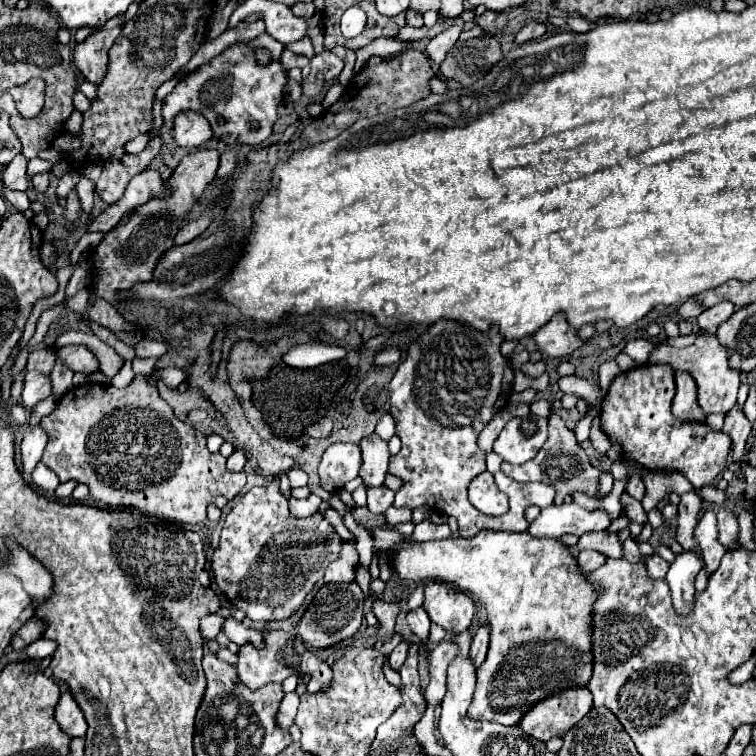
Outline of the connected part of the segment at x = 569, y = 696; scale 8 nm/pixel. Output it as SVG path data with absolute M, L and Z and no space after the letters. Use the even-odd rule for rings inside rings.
M569 689L537 703L525 713L519 727L527 735L549 741L551 737L563 737L569 727L577 725L591 711L591 707L593 697L589 689Z

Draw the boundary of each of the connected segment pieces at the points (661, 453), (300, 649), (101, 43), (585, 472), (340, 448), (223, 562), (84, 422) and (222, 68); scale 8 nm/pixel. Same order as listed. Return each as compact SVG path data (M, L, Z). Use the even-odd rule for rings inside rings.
M669 365L633 367L611 383L601 405L601 423L611 441L621 445L627 461L635 461L647 471L679 471L695 489L701 489L725 469L731 439L721 431L709 429L707 423L677 423L671 413L673 397L675 379Z
M269 631L265 633L265 647L263 649L255 649L251 645L243 645L239 651L239 661L237 661L237 673L239 679L251 687L251 689L259 689L265 683L283 683L289 675L317 675L317 691L329 683L333 679L331 675L331 667L327 665L327 661L319 659L311 649L307 649L303 645L303 641L291 633L285 631Z
M115 27L111 31L97 31L89 35L83 43L75 45L73 51L73 63L83 75L85 81L99 85L107 71L107 53L115 39L119 37L121 27Z
M551 413L551 417L549 417L549 439L545 441L541 451L531 461L527 461L519 467L513 467L511 463L503 463L501 471L515 481L541 481L541 483L553 485L557 491L557 505L563 503L565 495L577 493L577 491L593 497L597 493L599 475L601 475L601 471L589 463L585 451L579 447L577 439L575 439L573 431L569 431L565 427L563 419L557 417L555 413Z
M333 443L323 453L319 465L321 487L329 493L337 493L347 481L355 479L361 467L361 449L353 443Z
M275 477L269 485L249 489L225 517L219 547L211 557L215 583L237 609L247 613L251 621L289 619L307 601L313 587L323 579L327 565L339 559L341 543L343 541L337 531L321 513L303 519L293 517L289 513L289 501L279 491L279 477Z
M137 375L135 381L133 381L129 387L125 387L125 389L117 389L117 387L105 385L105 383L85 383L83 387L71 387L71 389L59 399L55 411L53 411L51 415L43 417L41 427L49 433L49 443L47 443L47 447L45 447L45 453L43 453L41 461L43 461L49 469L53 469L53 471L59 475L61 481L75 479L75 481L79 481L79 483L89 485L91 497L93 497L95 501L105 503L105 505L125 507L125 509L137 509L137 511L141 511L141 513L145 513L145 515L159 515L161 519L173 519L173 521L179 523L179 525L199 525L199 523L203 523L205 517L207 517L207 505L209 505L209 503L215 503L219 509L223 509L235 495L239 495L239 491L241 491L241 489L245 487L245 483L247 483L245 471L231 473L231 471L225 467L227 459L225 459L221 453L209 453L209 449L207 449L207 445L205 445L205 443L207 443L207 435L205 435L203 431L193 429L191 425L179 421L179 419L173 415L171 407L159 397L157 387L153 387L153 385L149 383L149 377L145 377L145 375Z
M263 33L253 41L235 43L227 47L221 55L201 65L195 73L185 77L175 85L175 89L165 97L161 117L165 123L173 123L173 119L181 111L197 111L201 113L213 127L215 137L225 143L247 143L257 145L271 135L271 127L277 121L277 107L283 101L283 87L287 83L287 71L281 67L281 51L283 43L275 41L271 35ZM265 47L273 55L271 65L257 65L253 59L253 49ZM247 123L259 123L257 129L251 129Z

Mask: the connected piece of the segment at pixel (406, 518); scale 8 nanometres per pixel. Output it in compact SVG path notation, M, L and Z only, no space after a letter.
M389 507L389 511L385 513L385 519L391 525L409 523L411 521L411 509L407 509L407 507Z

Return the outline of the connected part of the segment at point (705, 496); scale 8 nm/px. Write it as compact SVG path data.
M705 487L705 489L701 489L699 495L701 495L703 501L715 503L715 505L727 505L727 501L729 501L725 491L717 491L717 489L713 489L713 487Z

